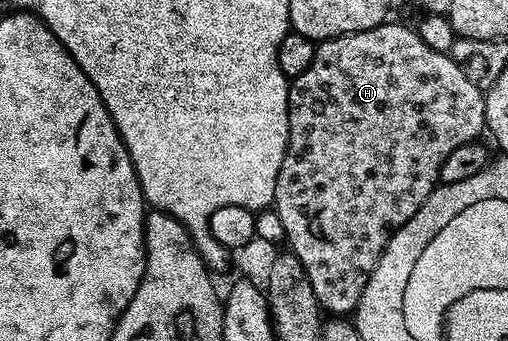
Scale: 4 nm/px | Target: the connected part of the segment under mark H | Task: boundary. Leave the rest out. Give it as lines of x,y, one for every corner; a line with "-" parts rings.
383,22
372,30
353,32
347,36
321,41
315,47
314,57
308,70
304,70
304,74
295,76
289,81
288,130
290,133
284,162
276,178
276,194
272,207
280,214
280,222
284,222
285,243
289,251
294,252
296,258
303,263
306,279
312,284
321,307
338,318
345,317
357,309
360,298
364,294
364,286
376,270
392,234
396,234
396,230
400,230
400,226
404,226
404,222
408,222
408,218
412,218
412,214
416,214
416,210
420,210
420,206
424,206
426,199
433,194
435,188
439,187
438,175
444,162
448,162
448,154
452,154
452,150
468,142
478,140
481,132
486,128
486,97
483,89
472,86
472,82
468,82
464,70
449,54
432,50
432,46
427,46
424,38
420,38
420,34
411,25
409,28
406,24
390,23

